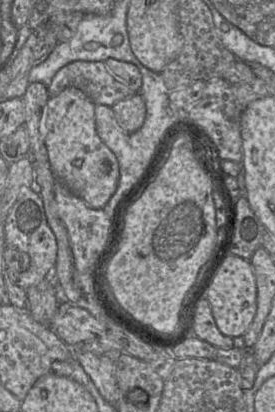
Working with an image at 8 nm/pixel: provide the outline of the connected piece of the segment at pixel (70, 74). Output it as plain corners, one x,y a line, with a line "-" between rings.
102,61
71,62
59,69
47,85
50,96
67,87
76,87
95,104
110,107
136,93
117,79

